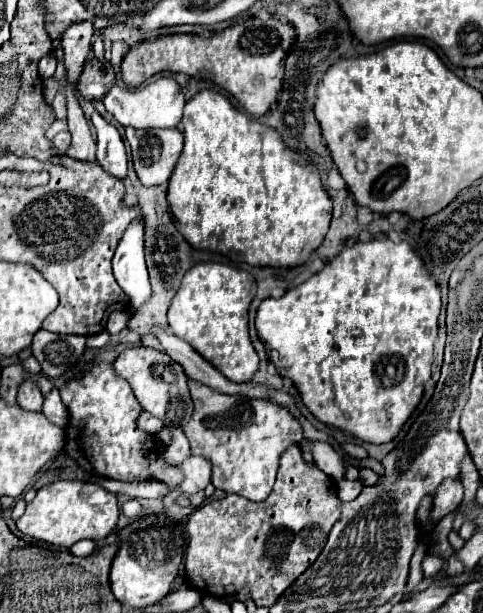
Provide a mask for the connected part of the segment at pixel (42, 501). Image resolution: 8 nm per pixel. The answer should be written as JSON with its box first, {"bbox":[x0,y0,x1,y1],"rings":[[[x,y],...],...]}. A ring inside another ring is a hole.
{"bbox":[17,480,119,548],"rings":[[[59,480],[53,484],[43,486],[35,500],[27,504],[25,514],[17,520],[19,532],[33,536],[37,540],[71,548],[79,540],[101,540],[109,536],[119,518],[119,504],[115,494],[103,490],[97,484],[91,482],[79,482],[79,480]]]}

